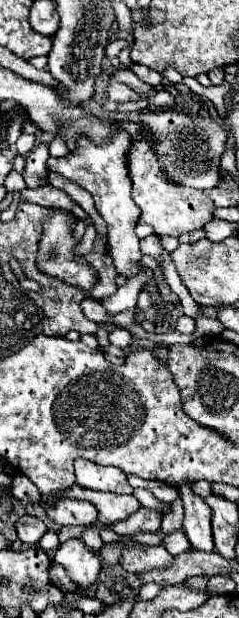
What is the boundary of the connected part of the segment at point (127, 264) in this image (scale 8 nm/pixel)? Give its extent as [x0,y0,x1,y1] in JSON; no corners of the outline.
[48,132,142,278]

